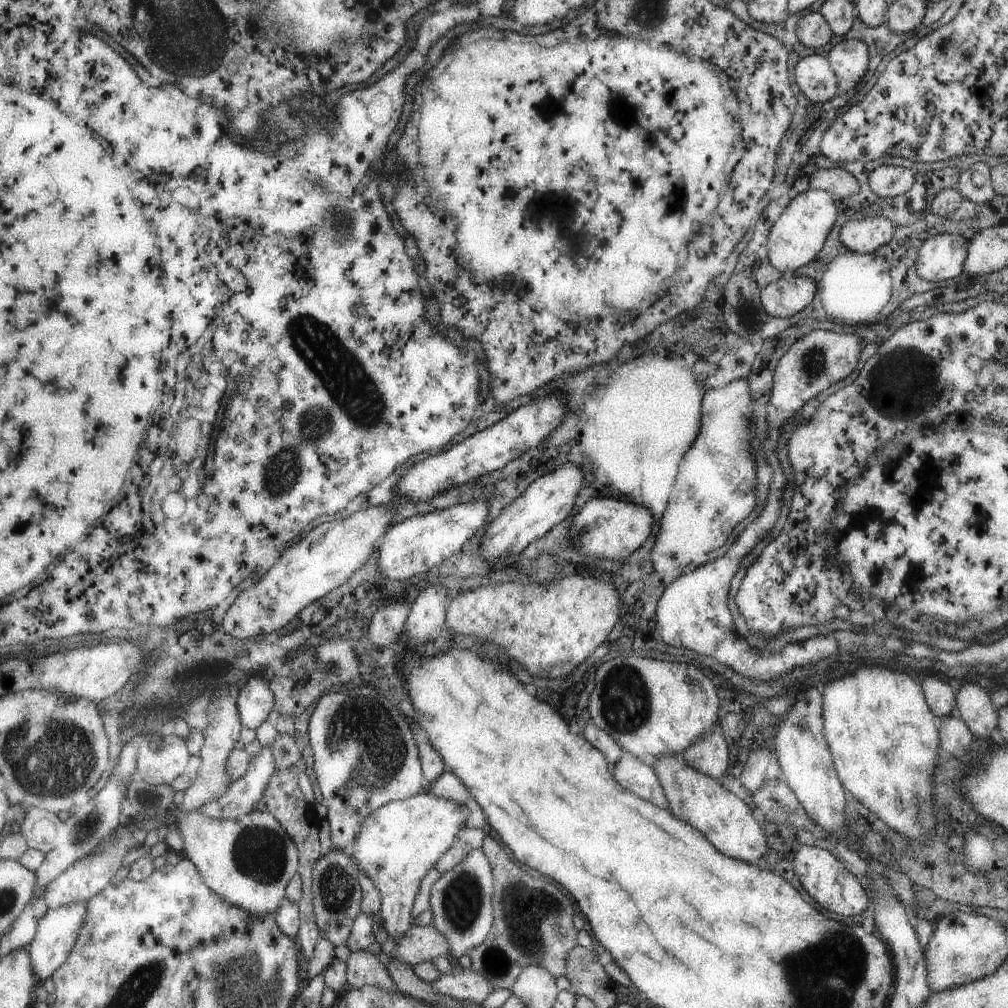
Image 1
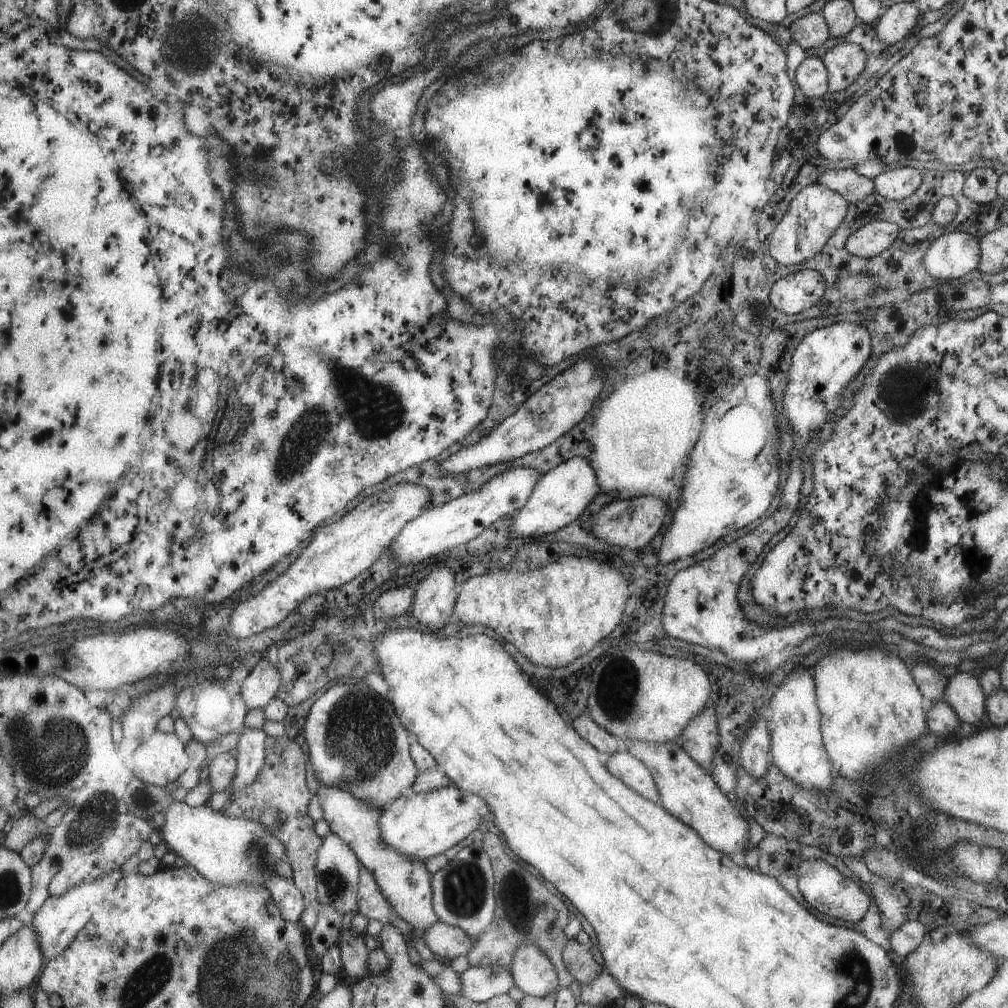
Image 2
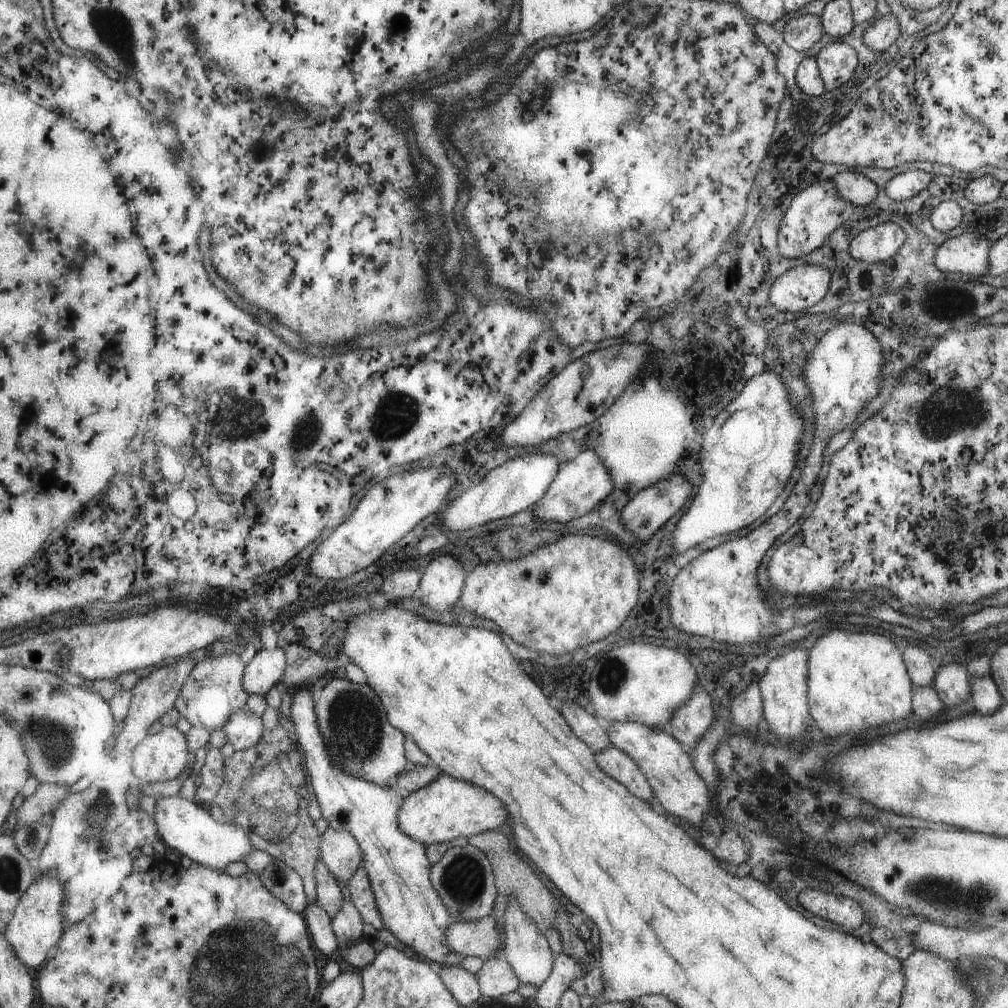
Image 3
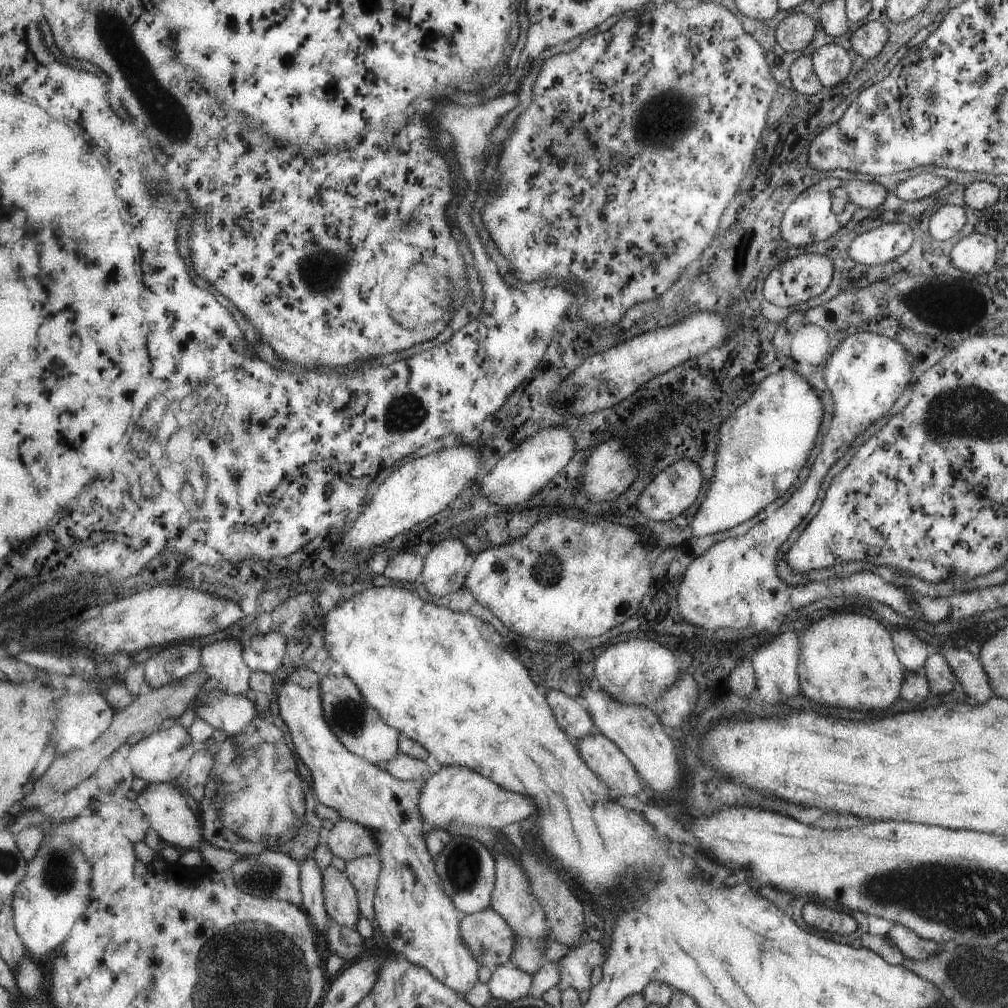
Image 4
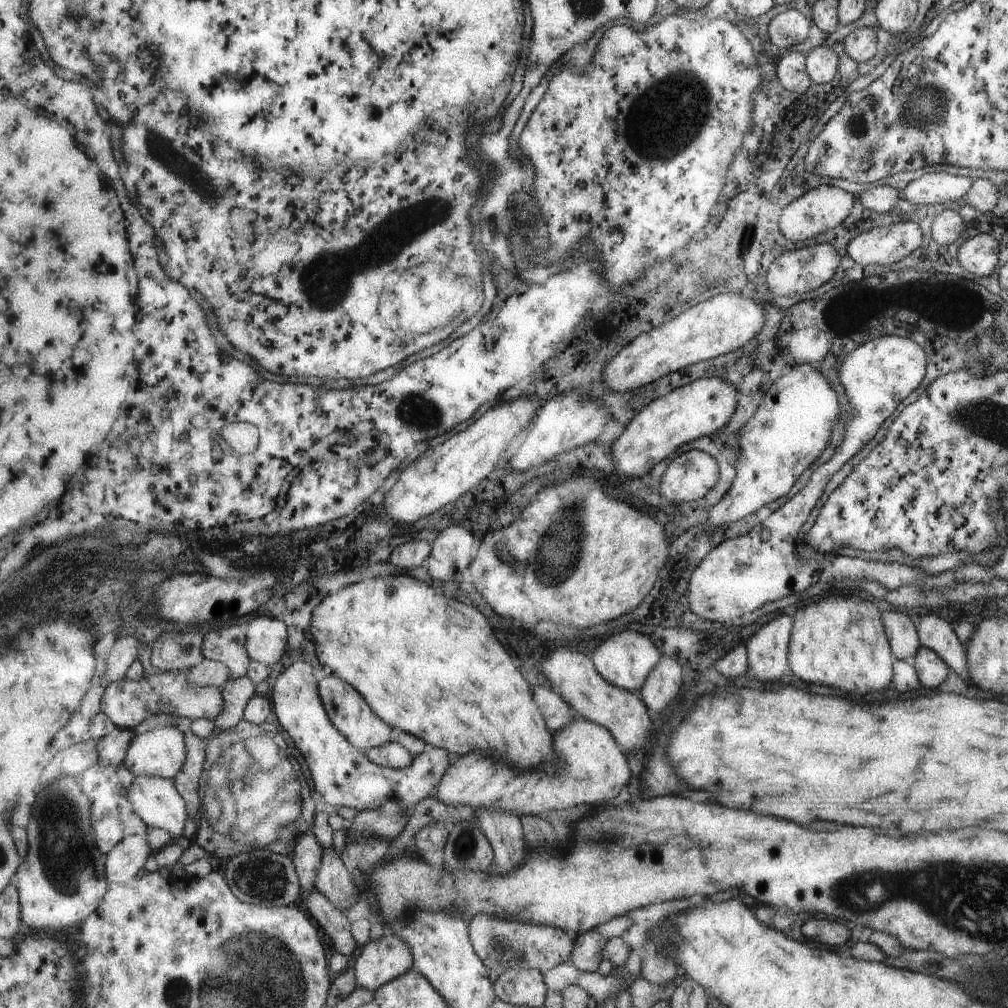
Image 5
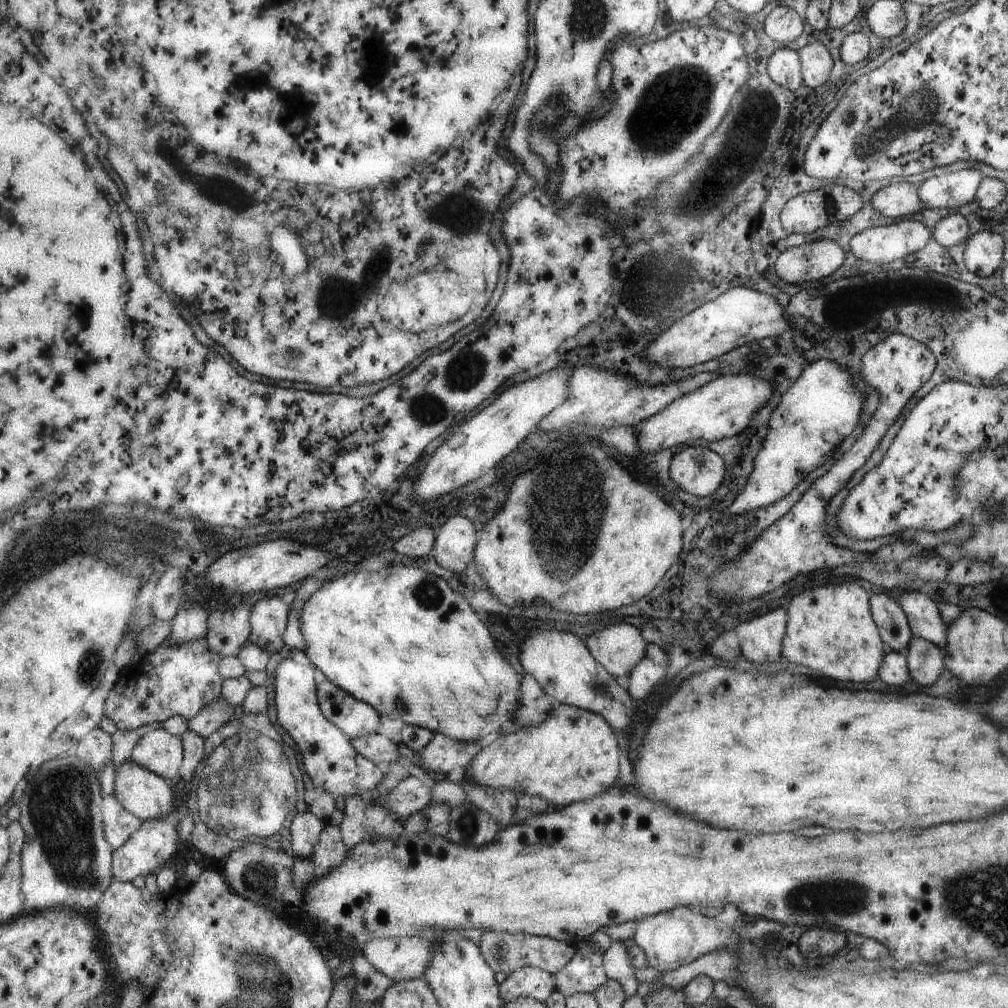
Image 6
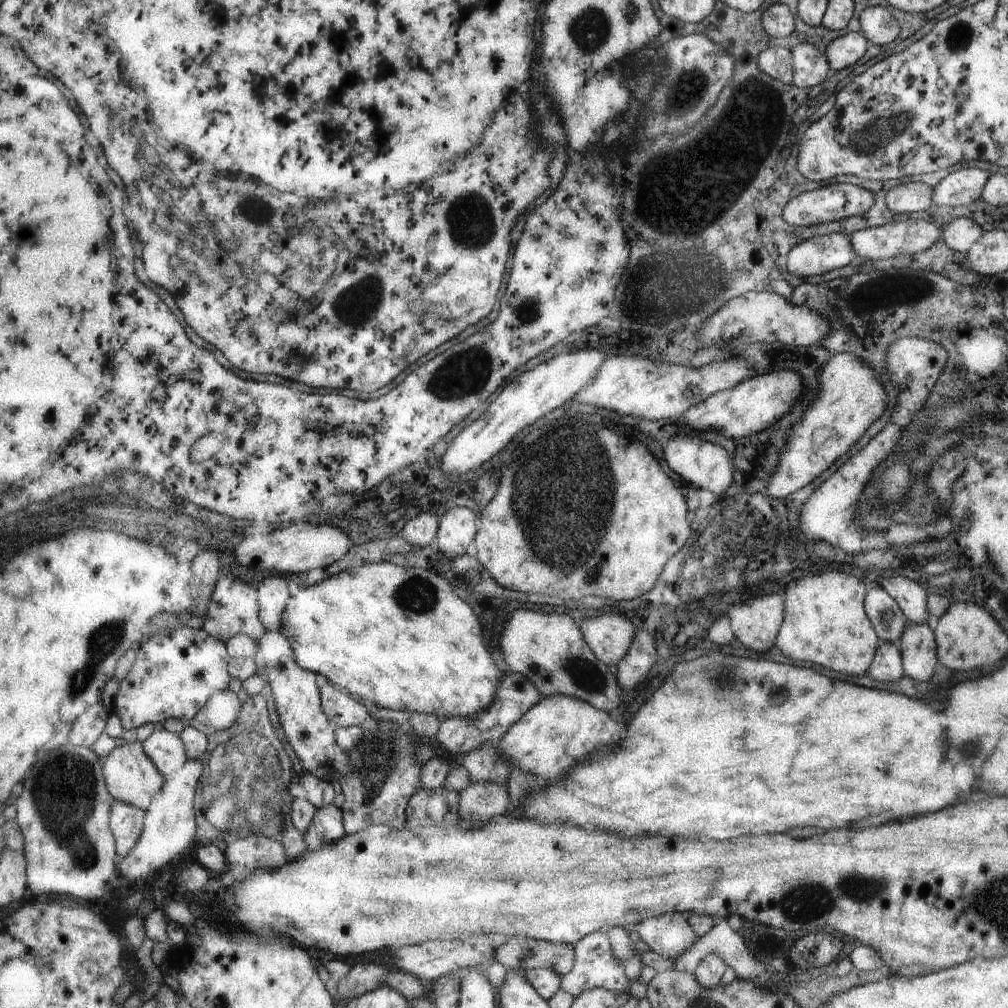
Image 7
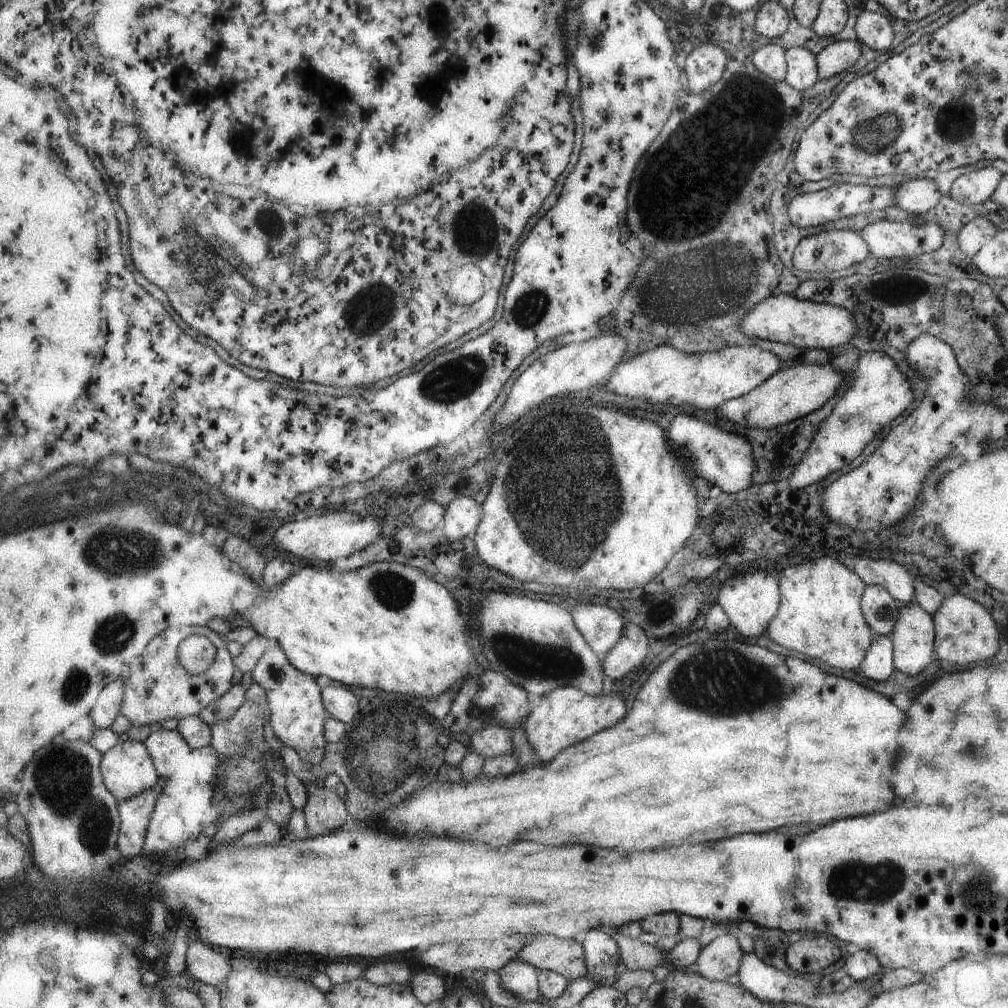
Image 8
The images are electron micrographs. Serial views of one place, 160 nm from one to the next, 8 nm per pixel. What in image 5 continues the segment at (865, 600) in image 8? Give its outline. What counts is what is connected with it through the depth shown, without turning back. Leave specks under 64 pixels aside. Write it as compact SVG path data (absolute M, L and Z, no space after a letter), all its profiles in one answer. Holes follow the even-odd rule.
M893 610L882 612L881 618L889 646L896 658L903 660L913 656L920 647L920 642L912 620Z

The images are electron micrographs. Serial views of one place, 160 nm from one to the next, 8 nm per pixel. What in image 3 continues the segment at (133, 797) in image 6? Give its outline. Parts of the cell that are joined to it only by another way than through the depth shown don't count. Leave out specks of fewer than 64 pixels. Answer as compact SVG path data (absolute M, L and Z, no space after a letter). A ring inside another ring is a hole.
M179 796L163 797L156 801L154 818L158 824L159 839L187 856L199 865L223 871L231 862L242 861L246 854L253 852L251 832L242 826L221 824L206 805L197 800L186 800Z

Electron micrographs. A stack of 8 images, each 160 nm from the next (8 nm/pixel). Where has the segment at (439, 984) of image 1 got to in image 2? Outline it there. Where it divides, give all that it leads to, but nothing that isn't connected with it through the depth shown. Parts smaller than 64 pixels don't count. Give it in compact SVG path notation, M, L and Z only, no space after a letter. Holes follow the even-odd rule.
M469 967L459 974L460 992L477 1003L491 1001L495 996L508 994L516 986L515 978L505 968Z

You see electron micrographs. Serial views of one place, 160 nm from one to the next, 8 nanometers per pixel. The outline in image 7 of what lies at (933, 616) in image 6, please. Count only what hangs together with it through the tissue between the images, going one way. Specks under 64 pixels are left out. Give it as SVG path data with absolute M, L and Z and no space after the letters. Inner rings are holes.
M879 574L880 579L877 586L881 587L891 598L899 605L900 611L906 616L908 623L925 623L929 622L930 624L933 622L927 612L926 607L926 596L928 595L917 582L913 580L907 579L906 577L900 576L890 576L887 577L885 575Z

